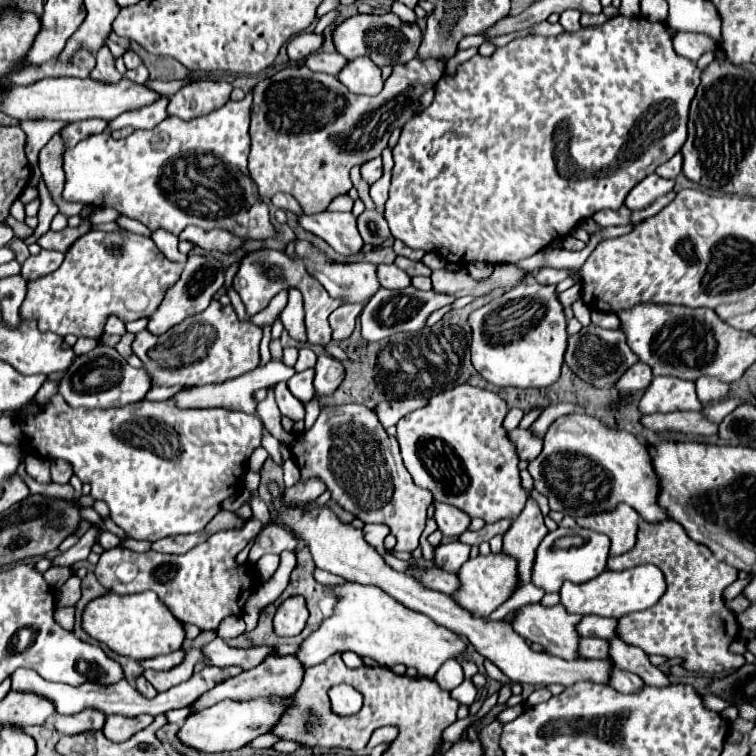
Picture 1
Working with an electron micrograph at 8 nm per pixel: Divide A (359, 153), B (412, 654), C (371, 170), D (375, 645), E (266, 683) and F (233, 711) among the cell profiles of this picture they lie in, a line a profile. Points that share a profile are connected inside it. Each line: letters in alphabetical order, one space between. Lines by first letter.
A
B D
C
E
F

